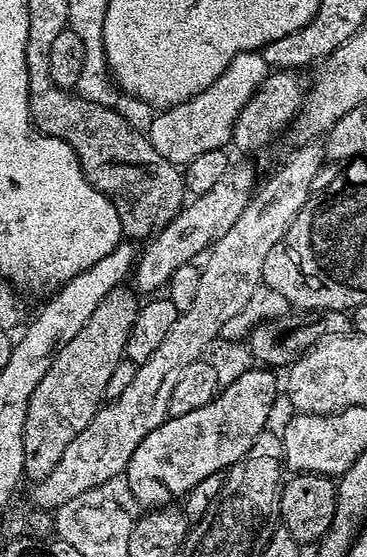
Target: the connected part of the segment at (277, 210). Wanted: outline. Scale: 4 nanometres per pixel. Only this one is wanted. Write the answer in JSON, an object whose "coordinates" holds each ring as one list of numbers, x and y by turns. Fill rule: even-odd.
{"coordinates":[[305,142,263,187,261,184,255,190,250,197,249,205,236,220,236,225,232,225,232,229,228,229,228,233,224,233,224,237,220,237,220,241,216,241,205,256,196,301,179,314,176,325,168,329,164,341,160,341,159,347,156,348,156,353,152,353,148,361,138,364,136,377,132,377,132,381,124,388,124,393,120,393,118,399,103,402,98,408,96,417,92,417,92,421,88,421,88,425,72,441,72,445,64,449,64,457,56,461,56,469,52,469,48,477,39,479,33,484,34,492,31,493,30,499,37,510,53,513,60,505,64,505,64,501,72,501,72,497,80,497,80,493,105,488,109,479,114,479,117,475,119,478,125,472,132,453,136,453,136,445,140,445,140,441,144,441,144,437,148,437,148,433,152,433,152,429,160,426,170,415,168,401,172,401,172,388,176,385,176,381,180,381,184,369,188,369,192,361,207,354,206,346,214,338,217,340,221,336,222,326,232,317,236,317,236,313,240,313,244,305,248,305,252,293,258,290,262,283,264,260,268,258,268,253,272,253,272,245,276,245,276,241,280,241,284,233,288,233,292,221,296,221,300,209,304,209,304,205,312,197,312,177,316,176,324,165,325,159,326,149,321,142]]}

